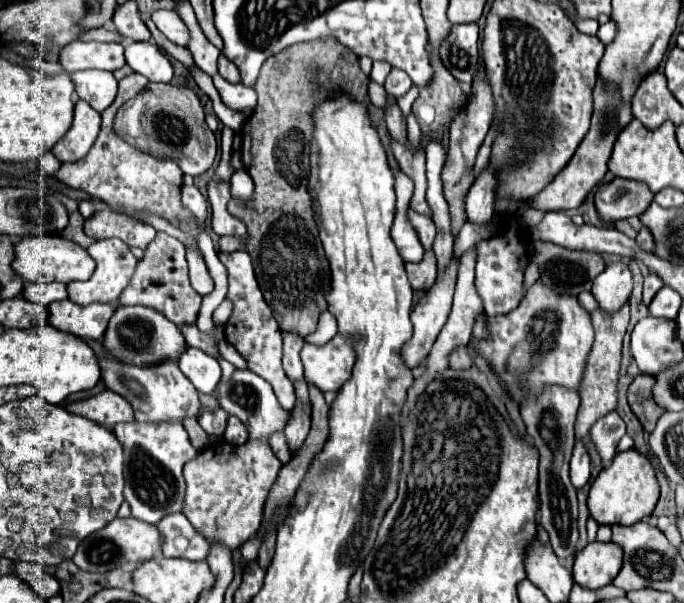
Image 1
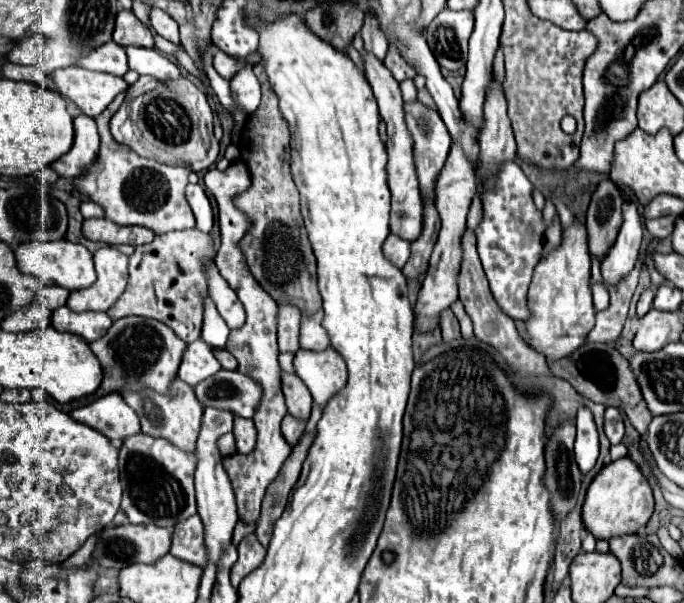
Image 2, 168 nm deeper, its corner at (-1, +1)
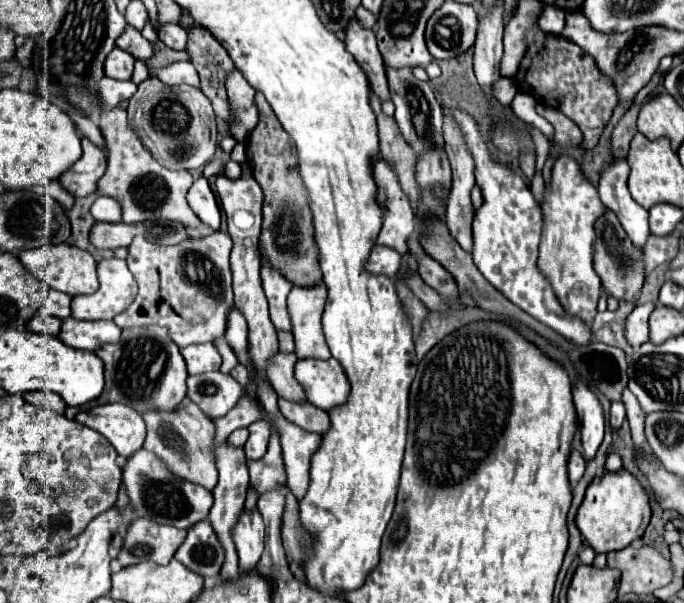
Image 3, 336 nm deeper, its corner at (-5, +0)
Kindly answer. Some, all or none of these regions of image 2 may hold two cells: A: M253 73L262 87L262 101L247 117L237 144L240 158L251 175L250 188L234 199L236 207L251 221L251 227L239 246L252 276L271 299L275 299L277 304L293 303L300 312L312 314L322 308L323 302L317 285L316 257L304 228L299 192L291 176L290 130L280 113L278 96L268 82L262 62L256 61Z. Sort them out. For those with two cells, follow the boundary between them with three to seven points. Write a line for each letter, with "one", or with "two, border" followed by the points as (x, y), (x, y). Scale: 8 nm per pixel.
A: one

